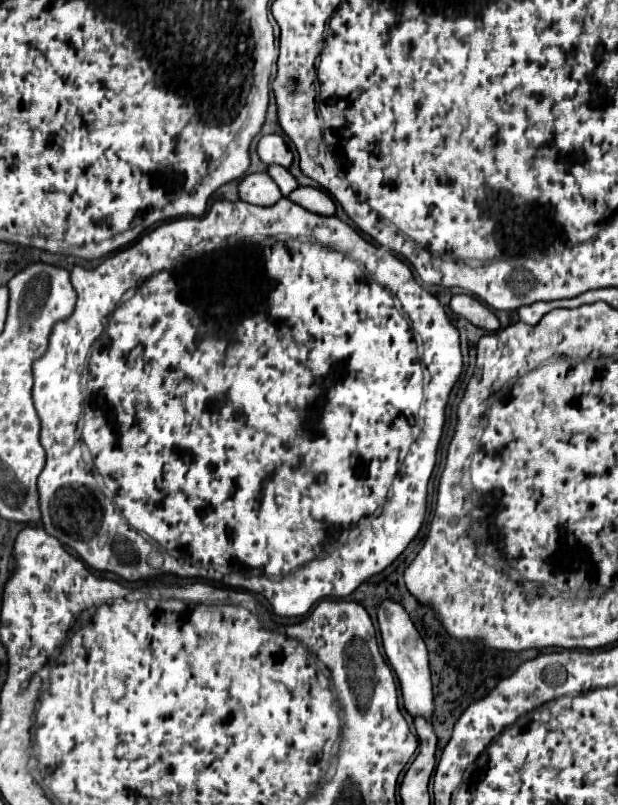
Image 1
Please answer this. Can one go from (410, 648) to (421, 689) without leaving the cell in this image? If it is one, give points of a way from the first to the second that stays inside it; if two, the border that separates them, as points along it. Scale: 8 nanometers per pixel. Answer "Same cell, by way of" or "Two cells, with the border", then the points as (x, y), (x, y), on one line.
Same cell, by way of (420, 671)

